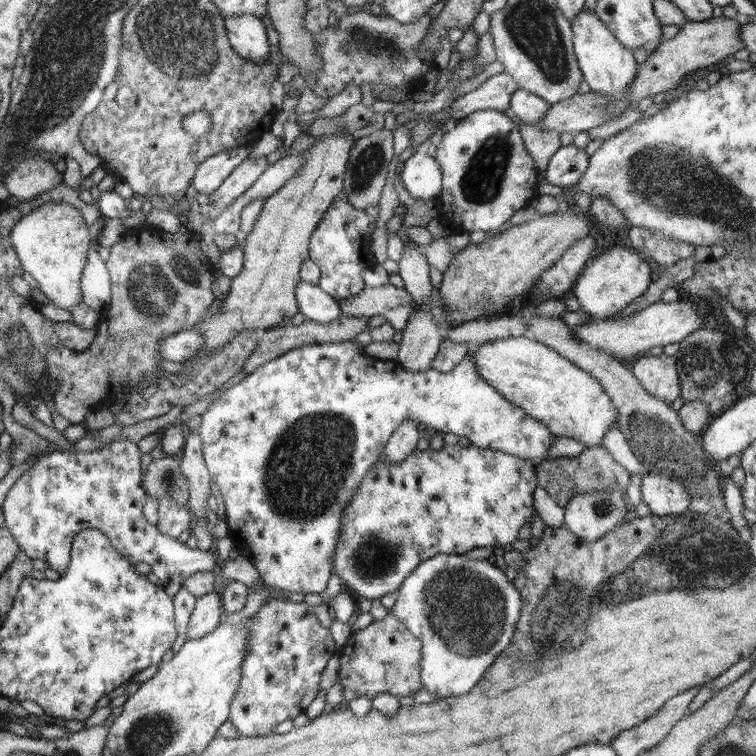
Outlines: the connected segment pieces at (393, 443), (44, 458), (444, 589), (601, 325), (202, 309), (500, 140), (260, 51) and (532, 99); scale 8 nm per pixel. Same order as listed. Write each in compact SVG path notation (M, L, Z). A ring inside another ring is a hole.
M412 420L400 424L396 432L392 434L388 444L384 447L382 457L389 465L401 463L414 449L417 449L419 441L419 428Z
M120 438L112 440L111 444L100 446L98 451L63 452L55 448L40 454L30 470L24 471L10 488L1 508L5 527L12 533L20 551L32 559L42 560L52 570L63 573L69 565L74 537L86 528L95 528L103 532L112 546L133 565L137 562L150 564L152 572L160 579L163 587L167 584L183 584L195 572L212 572L221 562L217 554L189 548L186 544L160 532L156 525L150 524L144 518L144 502L148 496L143 487L140 456L138 444Z
M439 554L423 560L394 593L396 600L389 612L420 640L421 683L437 698L460 696L476 686L494 658L510 644L522 606L520 593L503 570L486 559L470 560L465 554Z
M683 299L673 303L663 303L660 300L630 316L606 319L594 317L594 321L570 328L579 341L584 341L589 344L589 347L608 353L608 356L614 360L628 364L638 357L649 354L652 347L664 347L674 342L682 342L689 334L703 326L700 316L700 309L694 303Z
M179 225L176 232L155 232L151 238L143 238L139 229L127 230L119 242L110 247L110 255L105 265L111 280L111 297L102 322L98 324L92 344L79 353L72 352L62 345L52 346L45 352L44 361L50 377L58 383L54 396L56 411L70 423L78 425L87 416L110 406L118 394L136 390L148 394L167 376L161 368L162 355L159 353L159 340L168 335L187 331L206 316L208 307L214 302L210 288L214 267L194 241L196 235ZM143 379L149 380L149 390L144 389Z
M484 109L457 120L443 134L442 141L437 145L435 160L442 169L443 176L437 199L438 219L444 228L452 232L484 230L487 233L500 229L514 212L529 205L538 194L538 174L541 171L534 166L518 124L502 111Z
M244 14L225 18L225 24L229 43L238 56L258 64L270 61L267 30L261 20Z
M520 87L512 93L509 104L509 108L516 114L518 120L525 122L525 124L536 125L544 118L550 106L551 104L540 96Z

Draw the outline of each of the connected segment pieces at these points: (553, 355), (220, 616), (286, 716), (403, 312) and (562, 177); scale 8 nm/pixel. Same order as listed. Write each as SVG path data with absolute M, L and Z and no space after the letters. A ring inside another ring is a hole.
M529 335L494 339L479 344L476 350L472 351L478 375L486 380L488 385L494 387L504 399L510 401L512 405L518 406L532 419L544 424L547 431L552 435L578 440L580 444L586 447L602 446L606 432L612 430L614 426L620 428L618 411L614 409L610 397L604 393L598 379L594 379L568 359L560 356L555 350L535 341Z
M215 591L196 599L195 609L187 626L188 639L198 639L212 632L224 619L224 608L220 596Z
M268 597L267 601L259 608L259 611L253 614L252 617L247 618L247 628L249 628L250 634L250 636L248 636L248 649L241 666L240 684L231 700L231 711L229 712L228 720L236 727L240 737L266 736L267 734L274 733L276 726L278 726L280 722L284 722L284 720L293 720L296 716L305 712L306 707L314 700L314 697L321 690L319 684L327 662L330 660L331 656L339 653L339 651L336 649L336 644L331 636L329 628L325 628L325 625L318 620L314 612L314 607L308 605L304 601L298 603L289 601L284 597Z
M385 284L376 287L365 286L356 296L338 300L343 314L369 318L371 316L382 316L386 318L395 330L404 330L408 317L413 313L413 298L406 288L398 288L393 284Z
M574 145L561 146L542 172L550 184L562 188L576 185L589 166L588 153Z

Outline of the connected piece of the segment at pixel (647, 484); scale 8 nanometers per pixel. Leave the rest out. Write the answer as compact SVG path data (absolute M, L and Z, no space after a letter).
M644 474L641 492L642 502L658 516L684 514L691 504L688 489L678 480L662 475Z

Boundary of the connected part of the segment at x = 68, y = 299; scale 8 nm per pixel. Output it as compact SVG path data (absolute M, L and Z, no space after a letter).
M48 201L33 208L10 231L9 242L15 248L23 270L30 273L39 289L58 308L69 310L83 302L80 281L90 250L89 230L77 208L62 201Z

